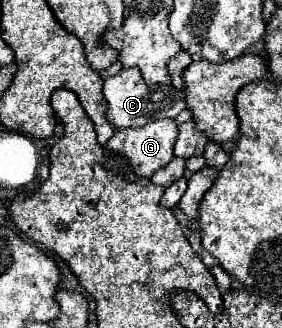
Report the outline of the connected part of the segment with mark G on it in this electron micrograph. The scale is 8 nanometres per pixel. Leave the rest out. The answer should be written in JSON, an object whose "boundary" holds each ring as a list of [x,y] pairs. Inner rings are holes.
{"boundary":[[[159,119],[159,121],[147,123],[145,127],[139,127],[139,129],[119,129],[119,131],[115,131],[115,135],[105,145],[105,151],[107,151],[107,157],[115,157],[115,155],[125,157],[129,161],[131,171],[137,177],[151,177],[157,169],[165,167],[173,159],[173,145],[175,145],[177,135],[179,135],[179,129],[177,129],[175,121]]]}

